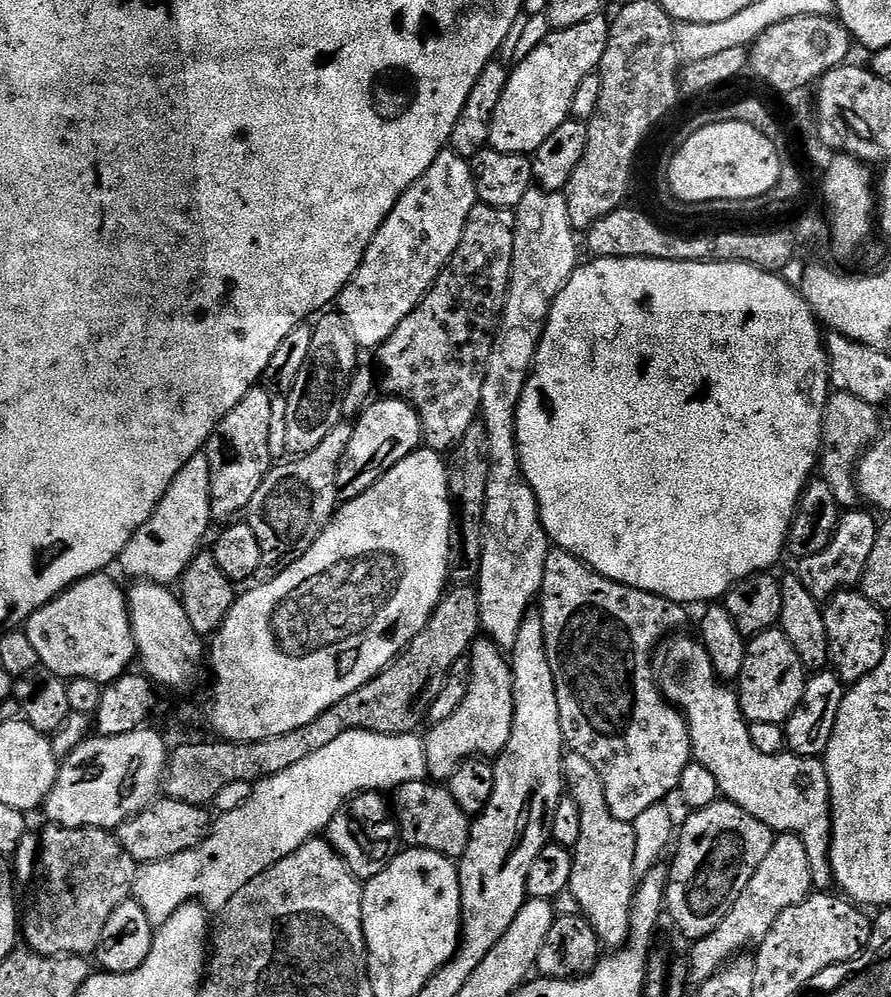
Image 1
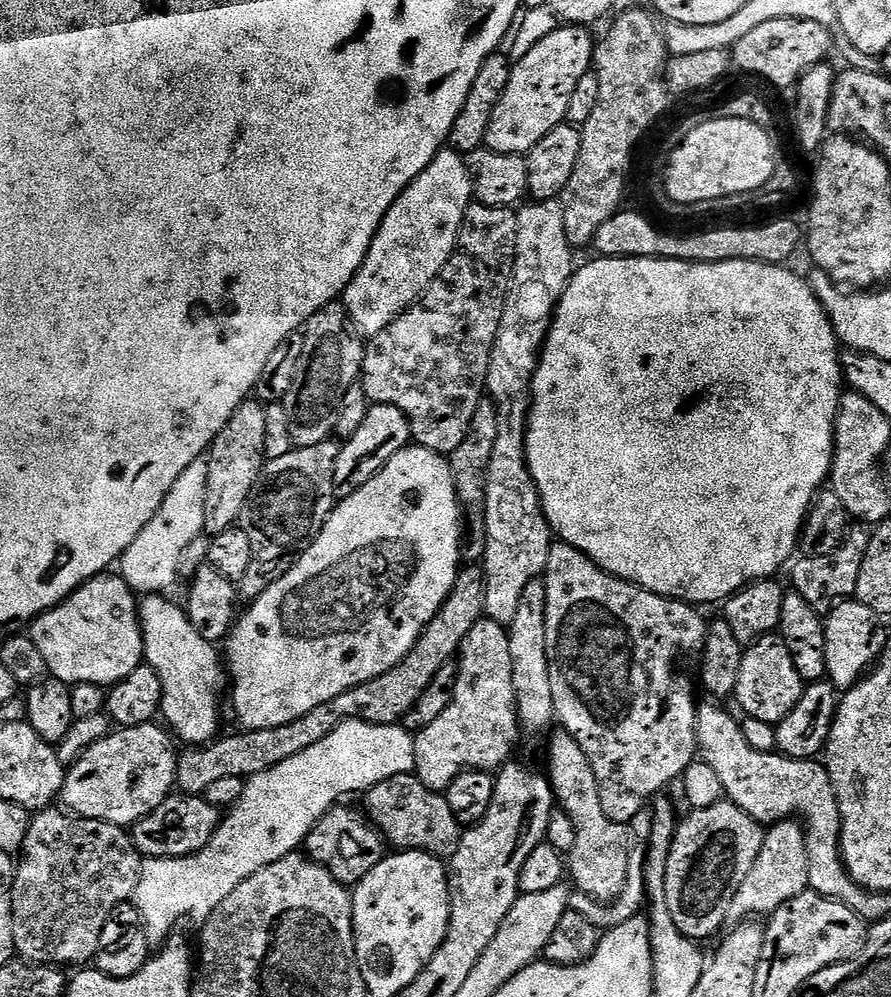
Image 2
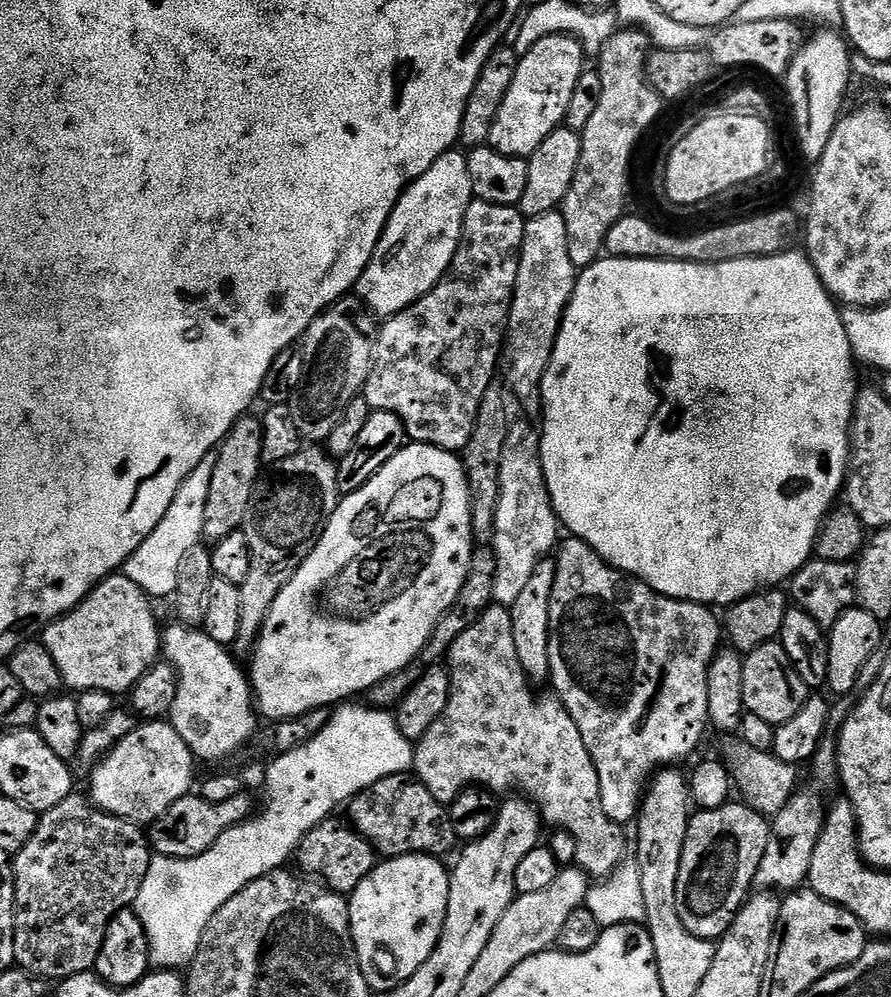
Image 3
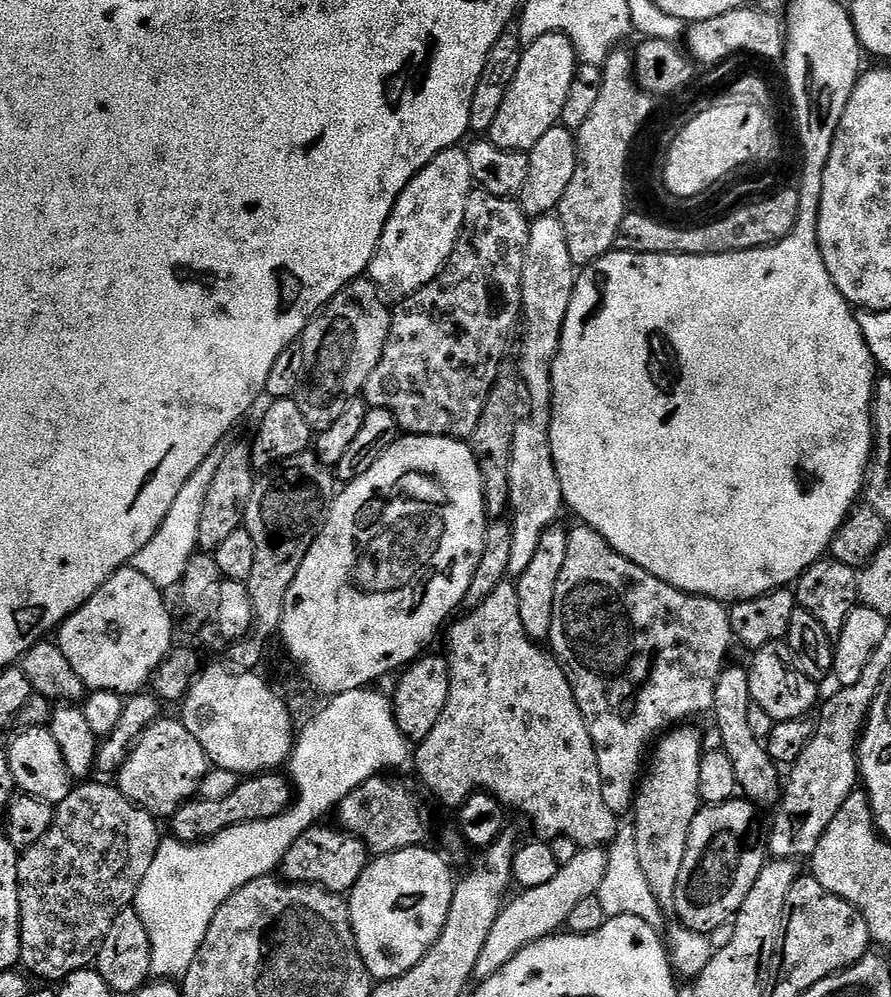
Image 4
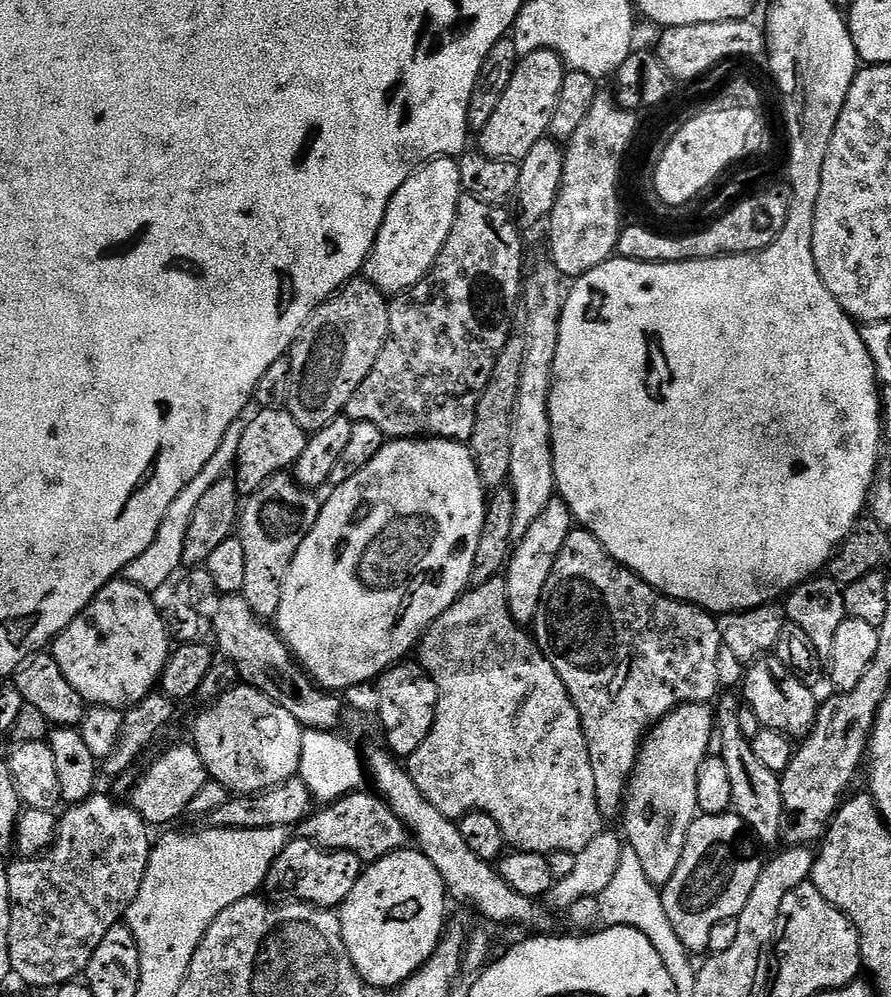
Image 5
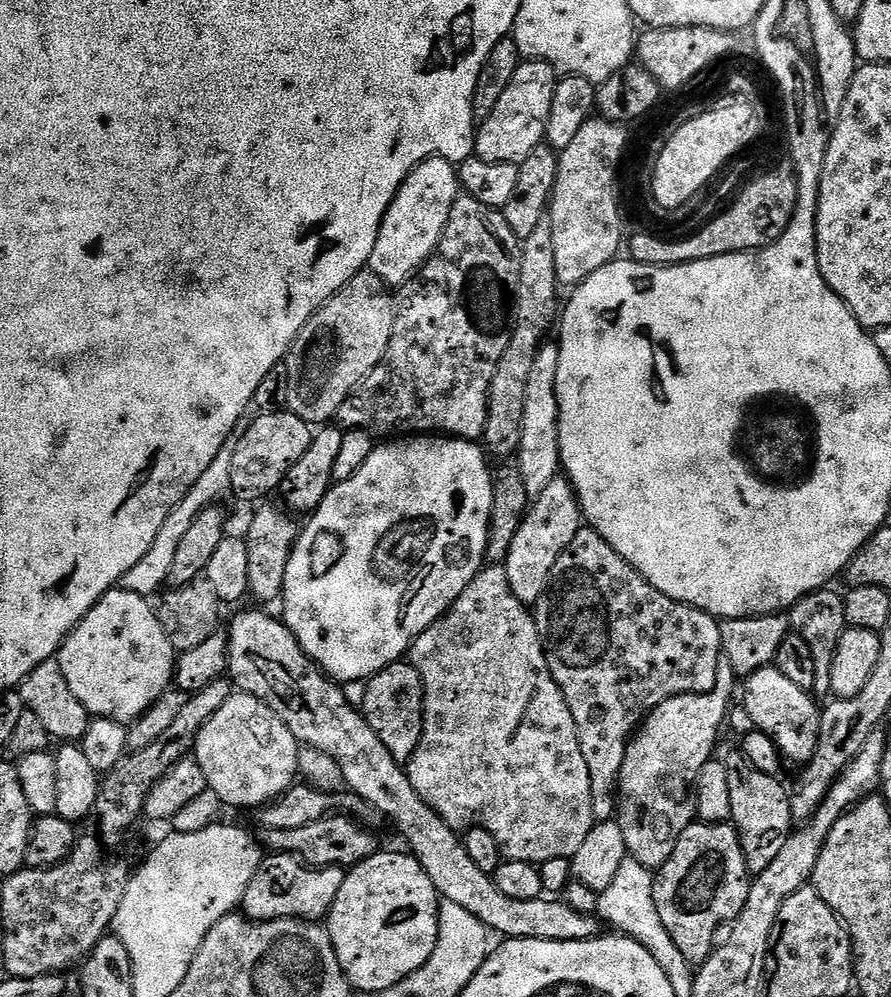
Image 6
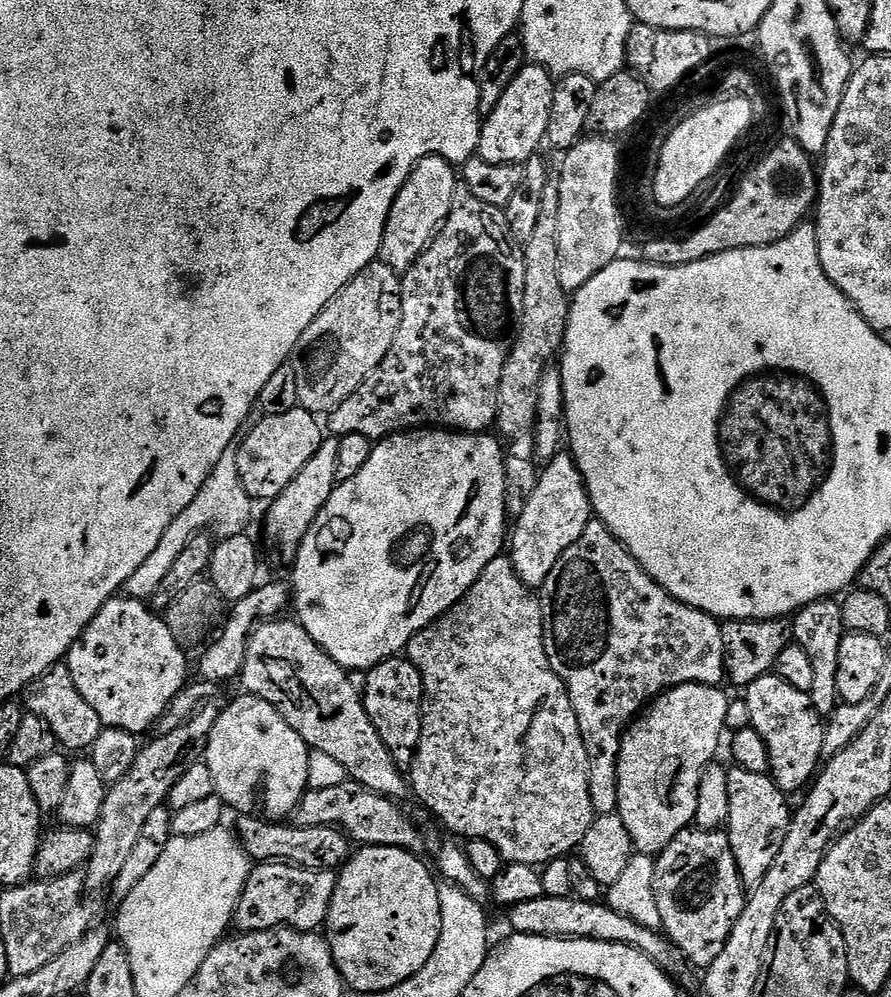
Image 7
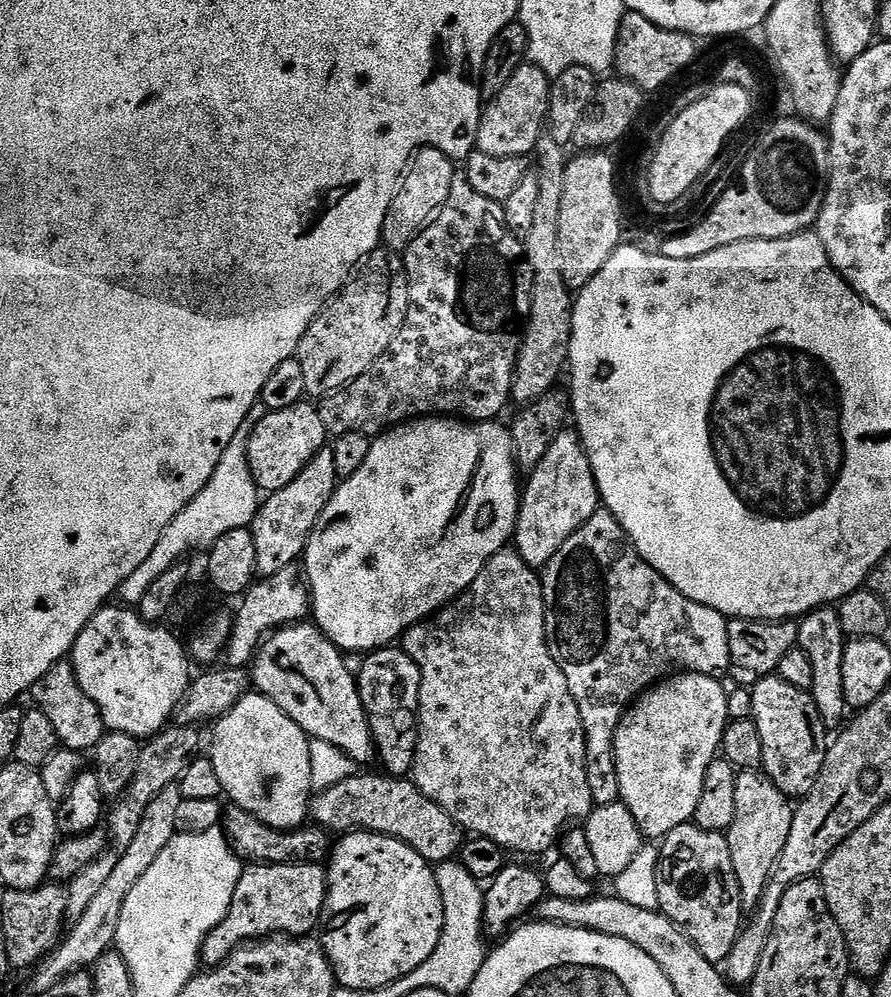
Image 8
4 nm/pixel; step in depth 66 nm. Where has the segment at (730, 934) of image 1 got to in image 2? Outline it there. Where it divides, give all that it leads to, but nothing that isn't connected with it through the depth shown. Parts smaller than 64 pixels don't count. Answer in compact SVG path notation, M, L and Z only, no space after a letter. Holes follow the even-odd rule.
M795 819L782 820L765 831L762 850L750 874L746 874L746 882L738 886L732 910L737 917L742 916L740 918L747 917L744 916L747 912L752 915L749 917L764 918L776 912L778 906L790 902L790 898L806 891L809 891L809 887L808 838L805 829Z

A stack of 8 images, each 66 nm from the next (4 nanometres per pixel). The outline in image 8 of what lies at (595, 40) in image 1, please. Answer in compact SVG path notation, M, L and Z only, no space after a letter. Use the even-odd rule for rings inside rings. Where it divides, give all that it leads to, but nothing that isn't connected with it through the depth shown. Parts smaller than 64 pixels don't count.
M525 62L506 82L498 98L487 101L480 113L475 151L490 160L520 160L536 148L546 132L549 79L534 64Z

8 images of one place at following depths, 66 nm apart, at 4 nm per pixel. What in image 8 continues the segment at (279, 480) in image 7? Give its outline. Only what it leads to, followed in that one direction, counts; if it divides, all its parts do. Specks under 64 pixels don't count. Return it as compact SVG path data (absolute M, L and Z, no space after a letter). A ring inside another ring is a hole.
M301 402L278 412L265 411L263 413L264 417L259 417L256 420L256 425L250 434L250 442L248 443L248 462L250 464L250 474L261 493L271 494L290 486L298 478L298 474L302 474L302 470L306 470L309 462L326 447L329 435L322 426L317 405L308 403L312 402Z

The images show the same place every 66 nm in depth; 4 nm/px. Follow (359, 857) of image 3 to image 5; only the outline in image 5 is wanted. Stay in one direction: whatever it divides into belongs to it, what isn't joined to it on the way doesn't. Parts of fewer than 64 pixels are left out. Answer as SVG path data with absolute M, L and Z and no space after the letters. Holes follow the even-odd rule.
M303 838L289 839L282 851L276 856L272 868L268 871L267 887L276 888L277 897L295 898L325 910L339 909L340 905L354 890L362 871L362 862L353 852L329 852L320 848L311 840Z

